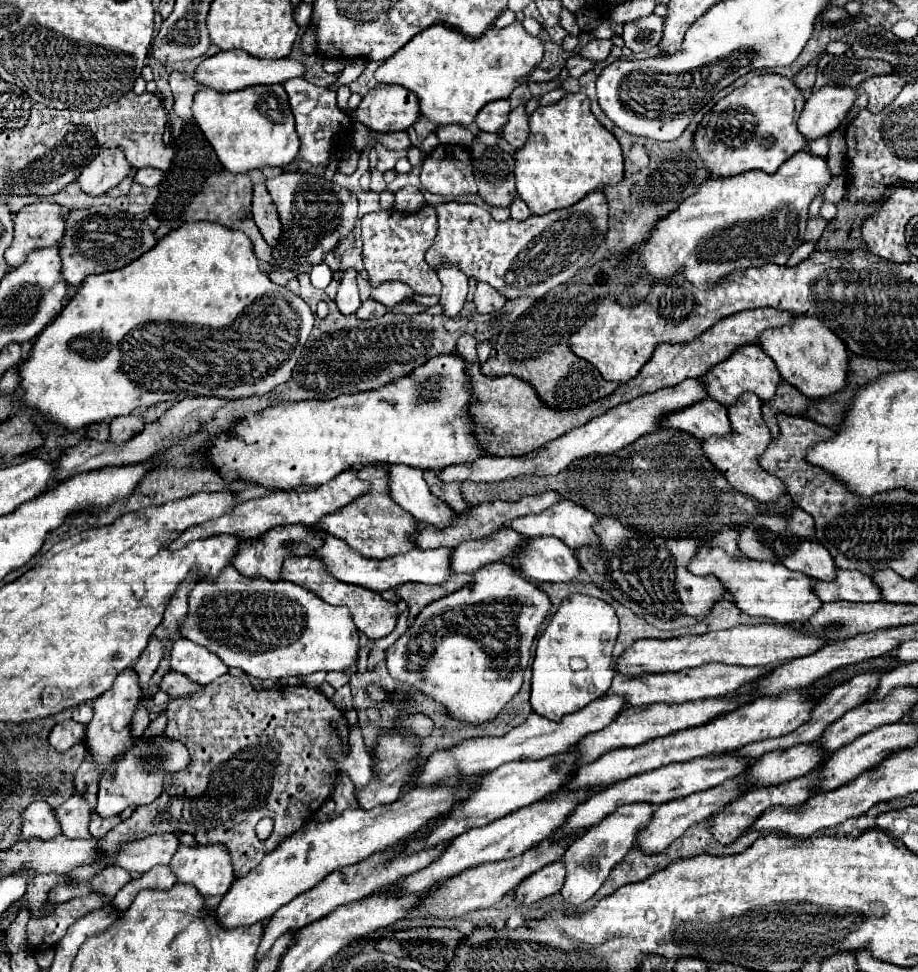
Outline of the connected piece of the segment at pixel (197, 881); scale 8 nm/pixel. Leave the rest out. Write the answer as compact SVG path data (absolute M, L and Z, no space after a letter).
M181 845L169 867L179 883L191 883L201 895L223 897L235 881L231 855L225 845Z

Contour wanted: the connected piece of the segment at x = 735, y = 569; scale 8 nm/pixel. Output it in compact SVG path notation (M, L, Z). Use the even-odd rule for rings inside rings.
M701 547L697 555L689 561L687 567L693 575L715 575L731 601L745 613L755 617L769 617L779 625L795 625L805 623L817 609L821 609L821 601L813 597L813 579L807 579L799 571L791 571L781 567L781 563L769 561L753 561L747 557L731 557L721 547Z

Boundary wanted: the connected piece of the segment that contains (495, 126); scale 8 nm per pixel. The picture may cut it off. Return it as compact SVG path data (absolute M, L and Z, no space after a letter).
M499 99L497 103L487 103L477 119L475 119L475 125L479 127L479 131L485 131L485 133L501 133L501 129L507 125L509 121L509 101L505 99Z

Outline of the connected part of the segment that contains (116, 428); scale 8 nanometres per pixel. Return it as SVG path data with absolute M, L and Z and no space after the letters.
M137 415L117 417L117 419L111 421L111 437L109 437L109 443L121 445L121 443L129 441L131 437L135 437L137 433L141 433L143 427L145 427L145 423Z

